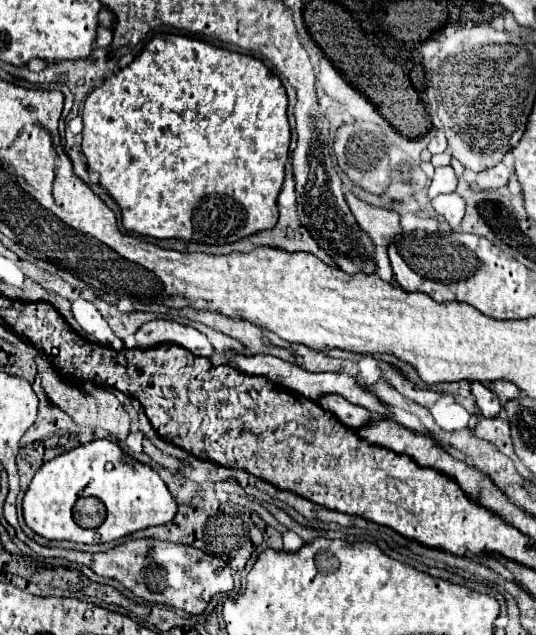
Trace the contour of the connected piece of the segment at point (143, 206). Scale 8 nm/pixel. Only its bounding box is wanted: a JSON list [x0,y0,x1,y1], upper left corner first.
[83,34,291,244]

